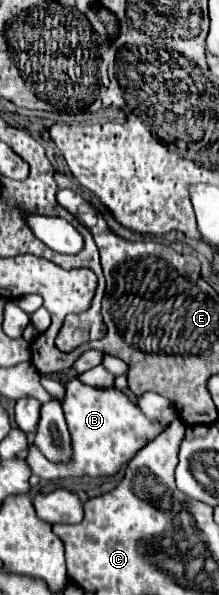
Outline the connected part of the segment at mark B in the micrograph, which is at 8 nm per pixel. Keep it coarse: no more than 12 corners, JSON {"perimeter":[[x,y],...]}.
{"perimeter":[[71,379],[71,459],[25,459],[45,481],[113,477],[165,431],[117,387]]}

